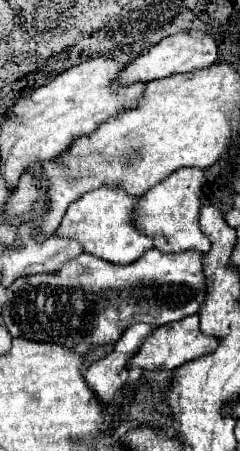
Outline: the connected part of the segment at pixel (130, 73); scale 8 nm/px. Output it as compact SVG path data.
M182 31L176 35L170 35L150 47L146 53L142 53L138 59L134 59L120 77L120 83L136 83L136 81L152 81L162 79L174 73L188 73L194 69L208 67L218 61L218 45L216 39L212 39L212 33L204 31Z

